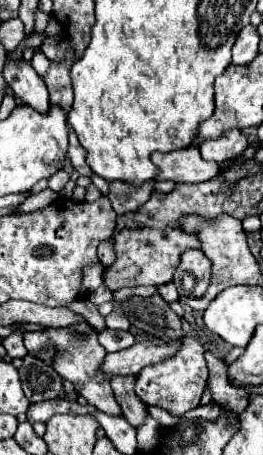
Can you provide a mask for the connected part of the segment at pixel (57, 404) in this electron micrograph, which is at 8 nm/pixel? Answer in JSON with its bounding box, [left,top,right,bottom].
[26,398,88,422]

